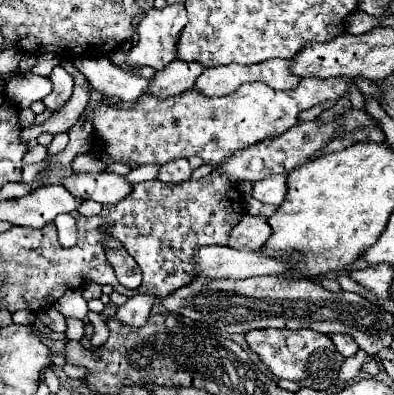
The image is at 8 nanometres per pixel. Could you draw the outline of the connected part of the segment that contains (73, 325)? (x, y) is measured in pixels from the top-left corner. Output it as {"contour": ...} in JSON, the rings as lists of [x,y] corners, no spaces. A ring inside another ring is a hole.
{"contour":[[[66,318],[68,330],[66,330],[66,340],[82,340],[84,336],[84,322],[76,318]]]}

